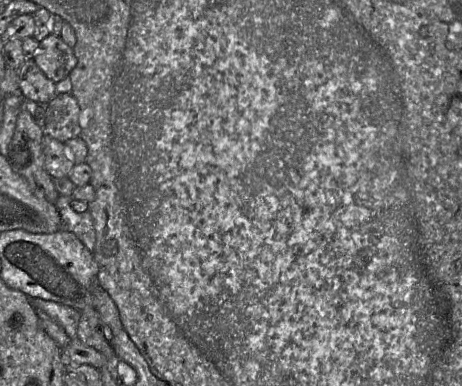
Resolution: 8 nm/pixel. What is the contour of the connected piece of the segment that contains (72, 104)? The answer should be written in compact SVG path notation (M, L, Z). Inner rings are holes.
M57 94L40 110L43 134L62 143L80 136L79 113L77 100L72 94Z

